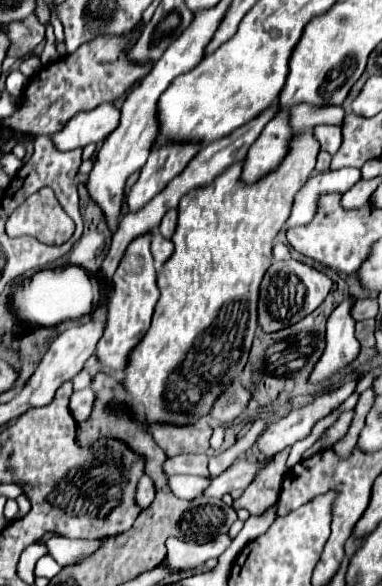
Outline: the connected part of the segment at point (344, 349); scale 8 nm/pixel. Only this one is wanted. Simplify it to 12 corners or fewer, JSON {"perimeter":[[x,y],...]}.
{"perimeter":[[353,300],[327,320],[327,348],[309,382],[319,384],[359,356]]}

